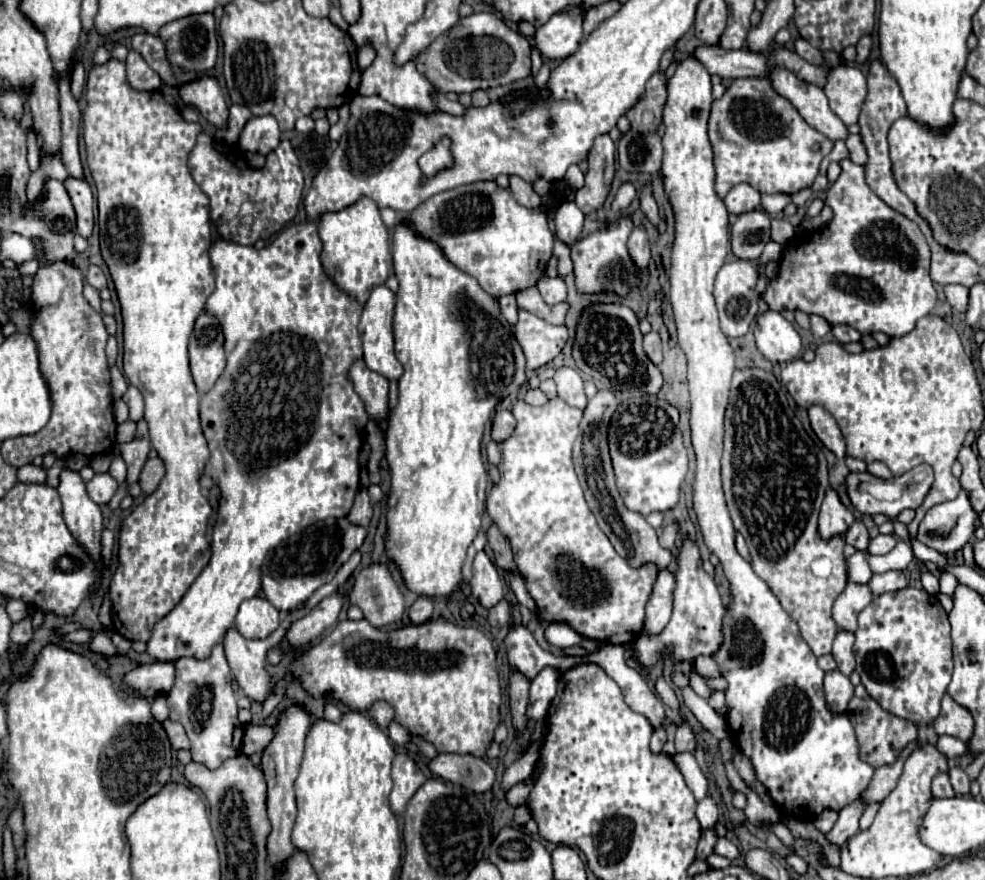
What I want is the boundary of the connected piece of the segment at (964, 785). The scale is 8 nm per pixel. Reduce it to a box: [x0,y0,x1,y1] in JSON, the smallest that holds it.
[949,767,969,795]

